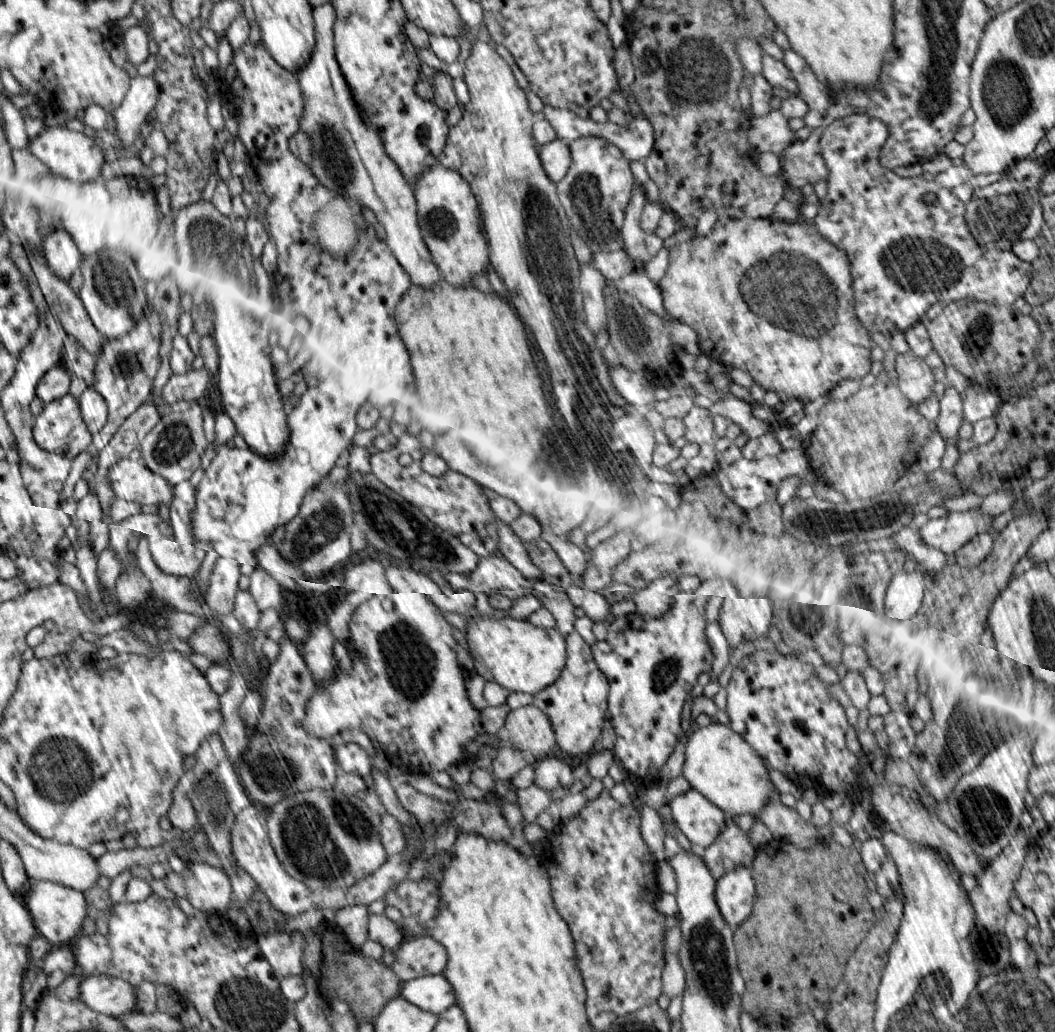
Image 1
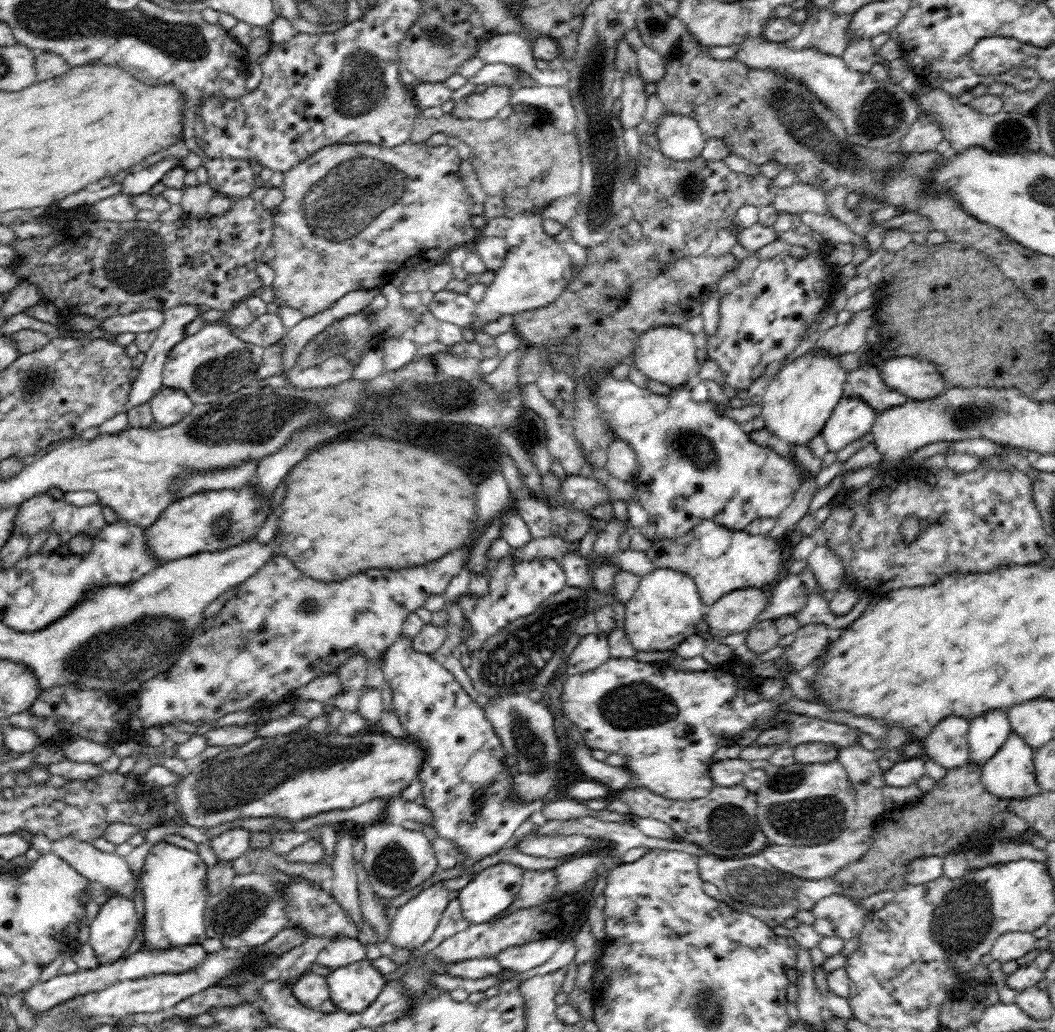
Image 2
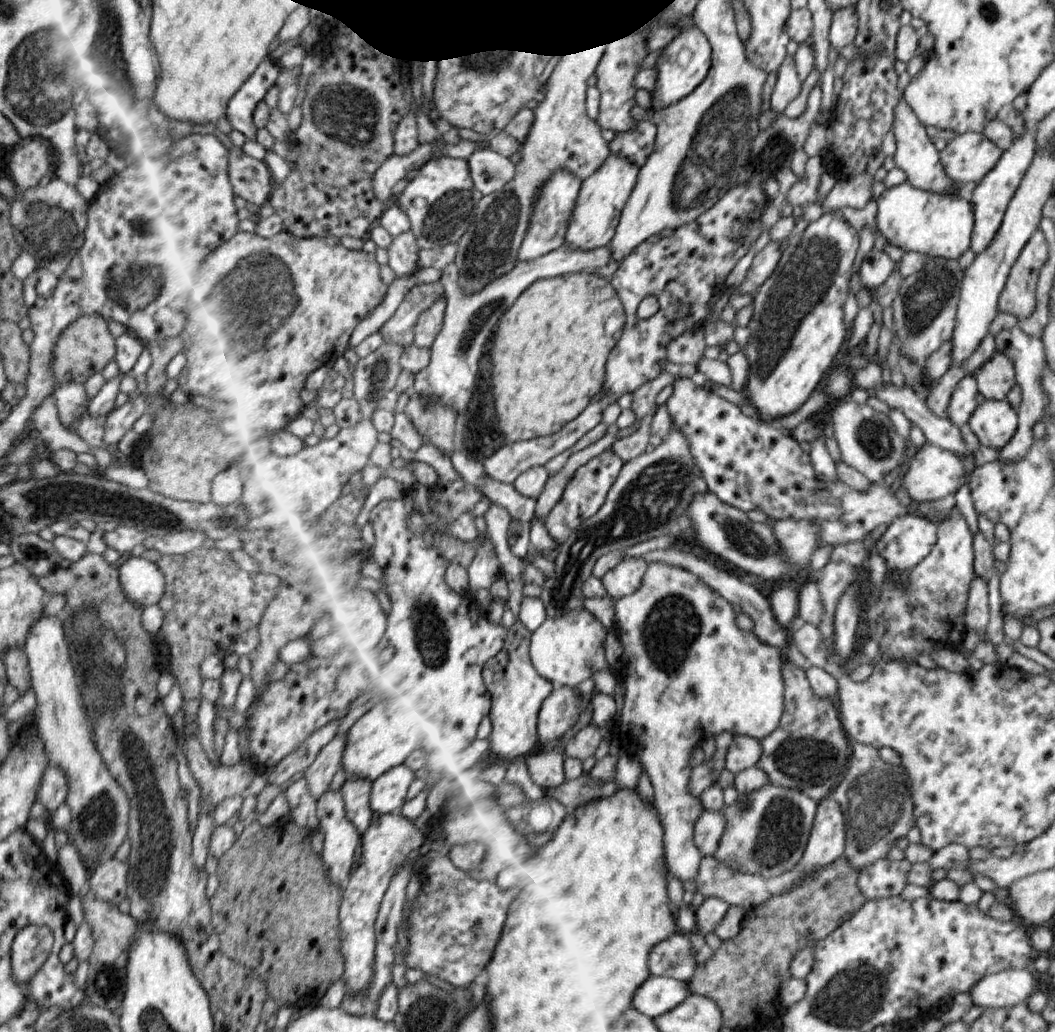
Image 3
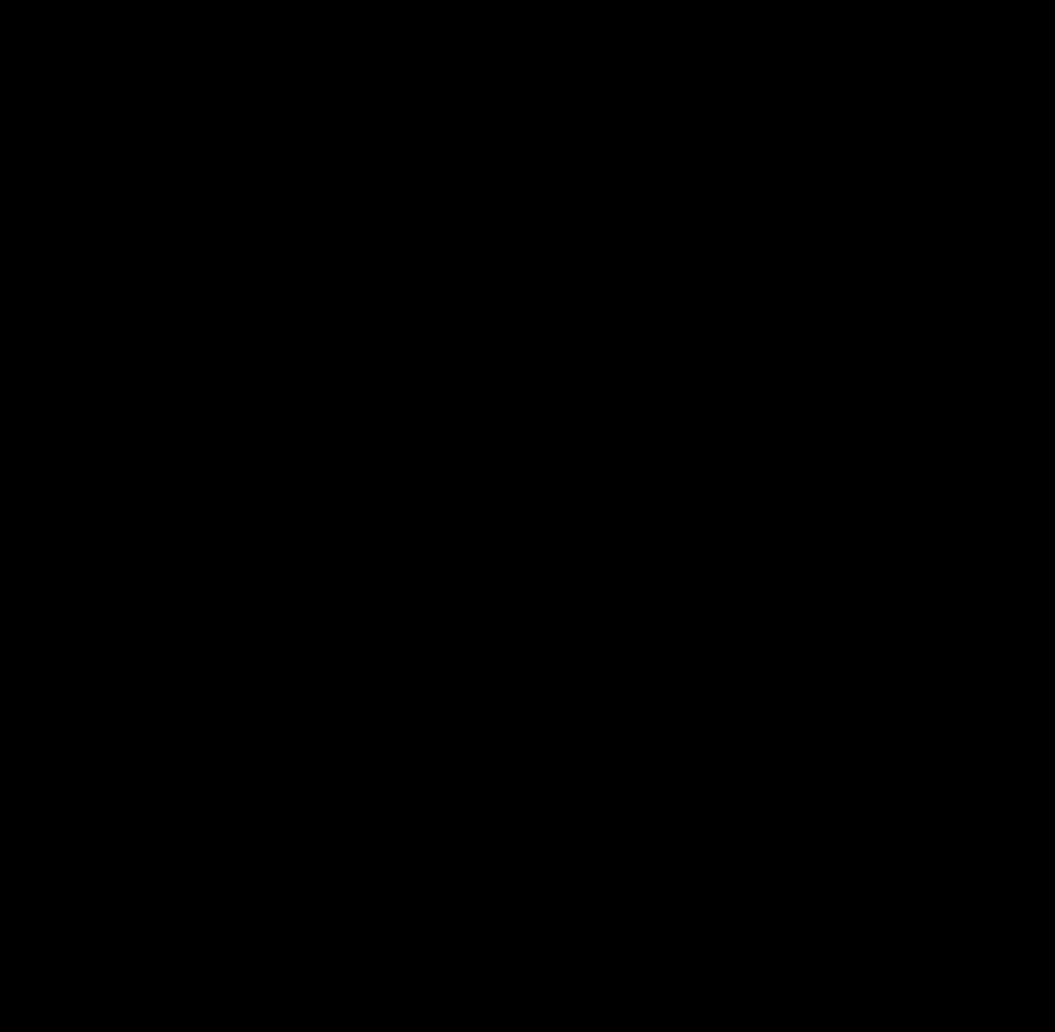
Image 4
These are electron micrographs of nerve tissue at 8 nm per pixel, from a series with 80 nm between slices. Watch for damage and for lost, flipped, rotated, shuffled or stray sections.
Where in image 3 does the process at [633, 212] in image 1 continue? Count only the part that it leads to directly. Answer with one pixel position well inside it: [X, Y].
[403, 255]

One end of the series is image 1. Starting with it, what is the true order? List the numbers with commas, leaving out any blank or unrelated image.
1, 2, 3

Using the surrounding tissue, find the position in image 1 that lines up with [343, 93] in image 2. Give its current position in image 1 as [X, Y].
[903, 256]

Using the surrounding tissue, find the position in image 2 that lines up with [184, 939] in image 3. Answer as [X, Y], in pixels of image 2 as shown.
[973, 219]

